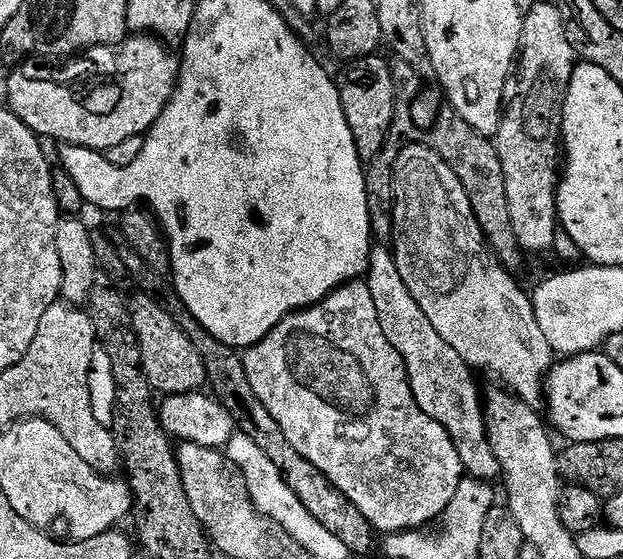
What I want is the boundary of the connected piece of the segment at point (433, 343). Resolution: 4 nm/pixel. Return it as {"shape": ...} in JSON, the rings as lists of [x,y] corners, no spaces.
{"shape":[[[374,247],[373,252],[369,255],[367,283],[371,290],[371,298],[375,301],[375,310],[379,313],[379,323],[383,326],[383,334],[387,334],[387,342],[391,342],[391,346],[395,346],[395,350],[399,350],[399,354],[403,358],[409,375],[409,385],[419,410],[423,410],[423,414],[427,414],[427,418],[435,418],[435,422],[439,422],[439,426],[443,426],[443,430],[447,430],[451,442],[455,442],[455,450],[459,450],[459,462],[462,469],[472,479],[486,482],[496,481],[501,475],[501,467],[491,450],[491,442],[487,438],[483,404],[479,399],[479,392],[477,396],[477,384],[473,381],[474,369],[470,368],[467,362],[463,362],[463,358],[459,358],[459,354],[455,354],[455,350],[451,350],[451,346],[447,346],[447,342],[443,342],[443,338],[439,338],[435,326],[431,326],[431,322],[427,322],[427,314],[423,314],[423,310],[419,310],[419,302],[415,302],[415,298],[411,298],[411,290],[407,290],[407,285],[403,283],[403,278],[395,266],[393,253],[388,247]]]}

